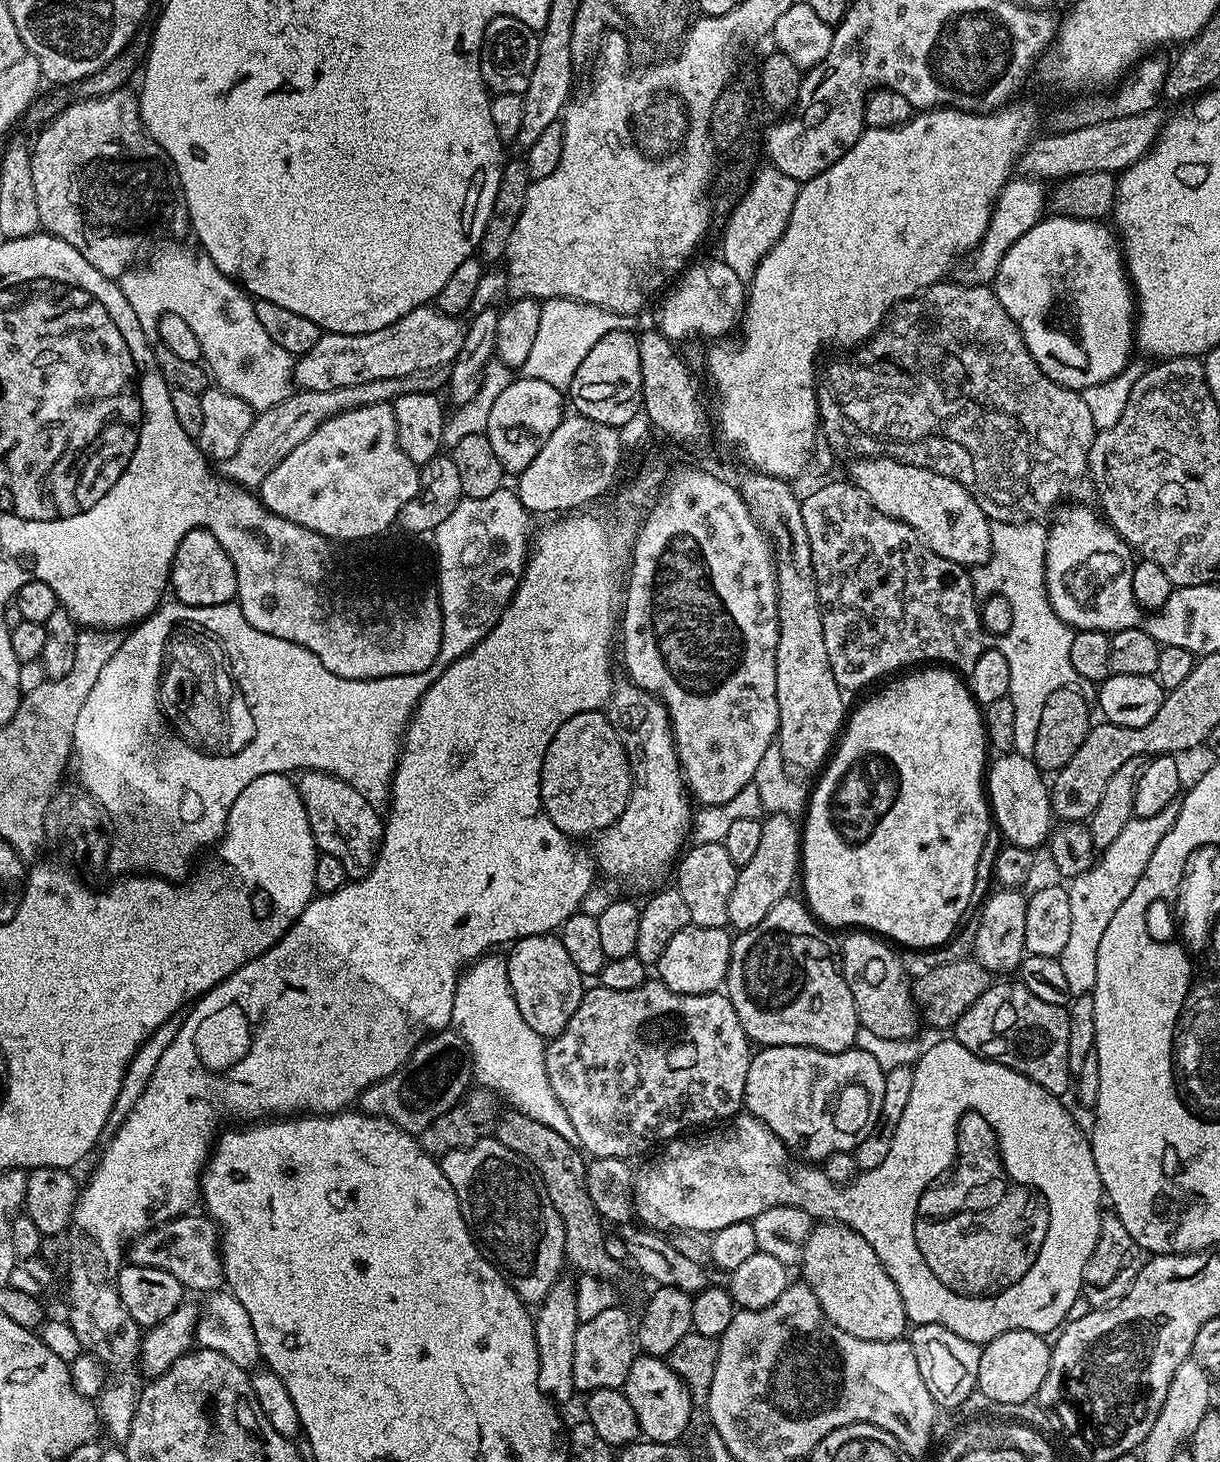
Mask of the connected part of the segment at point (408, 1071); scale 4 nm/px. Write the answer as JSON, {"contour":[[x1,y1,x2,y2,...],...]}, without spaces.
{"contour":[[441,1030,423,1040,403,1068,370,1085,360,1096,358,1108,366,1116,381,1116,402,1130,419,1134,454,1107,473,1084,472,1056,466,1042,455,1030]]}

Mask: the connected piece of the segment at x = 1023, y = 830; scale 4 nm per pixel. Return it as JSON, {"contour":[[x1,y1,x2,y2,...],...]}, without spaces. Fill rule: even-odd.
{"contour":[[1015,750,1005,751,996,761,989,763,986,768,986,795,990,801,990,812,994,817,995,827,1001,837,1007,843,1023,848,1039,849,1049,839,1054,827,1054,813,1052,810,1052,798,1050,795,1050,784,1046,779,1039,763,1035,764,1032,756,1024,756]]}

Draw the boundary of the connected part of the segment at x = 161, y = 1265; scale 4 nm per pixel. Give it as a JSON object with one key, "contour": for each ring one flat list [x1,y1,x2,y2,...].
{"contour":[[185,1214,151,1228,132,1241,126,1252,129,1264,150,1266,154,1270,166,1270,174,1274,189,1293,211,1294,224,1284,224,1262,220,1258,218,1229,207,1215]]}

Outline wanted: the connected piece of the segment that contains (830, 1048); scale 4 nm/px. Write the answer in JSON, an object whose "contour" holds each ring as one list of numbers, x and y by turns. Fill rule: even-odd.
{"contour":[[789,894,780,899,750,930,739,933,732,941,726,995,742,1022,742,1030,753,1045,806,1046,823,1052,845,1052,856,1043,856,1031,861,1028,854,1006,854,994,846,986,840,970,838,952,832,948,829,929,812,915,803,899]]}

